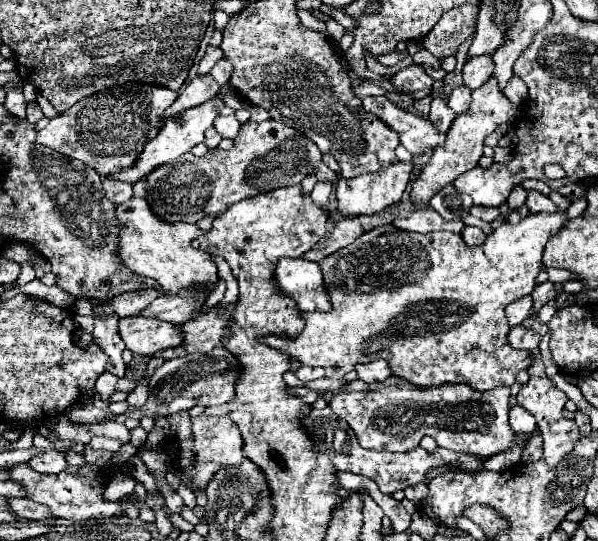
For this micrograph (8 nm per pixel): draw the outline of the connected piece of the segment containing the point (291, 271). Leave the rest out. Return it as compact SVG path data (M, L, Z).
M281 258L273 272L273 284L277 284L277 290L291 298L299 310L331 308L317 262L305 258Z

